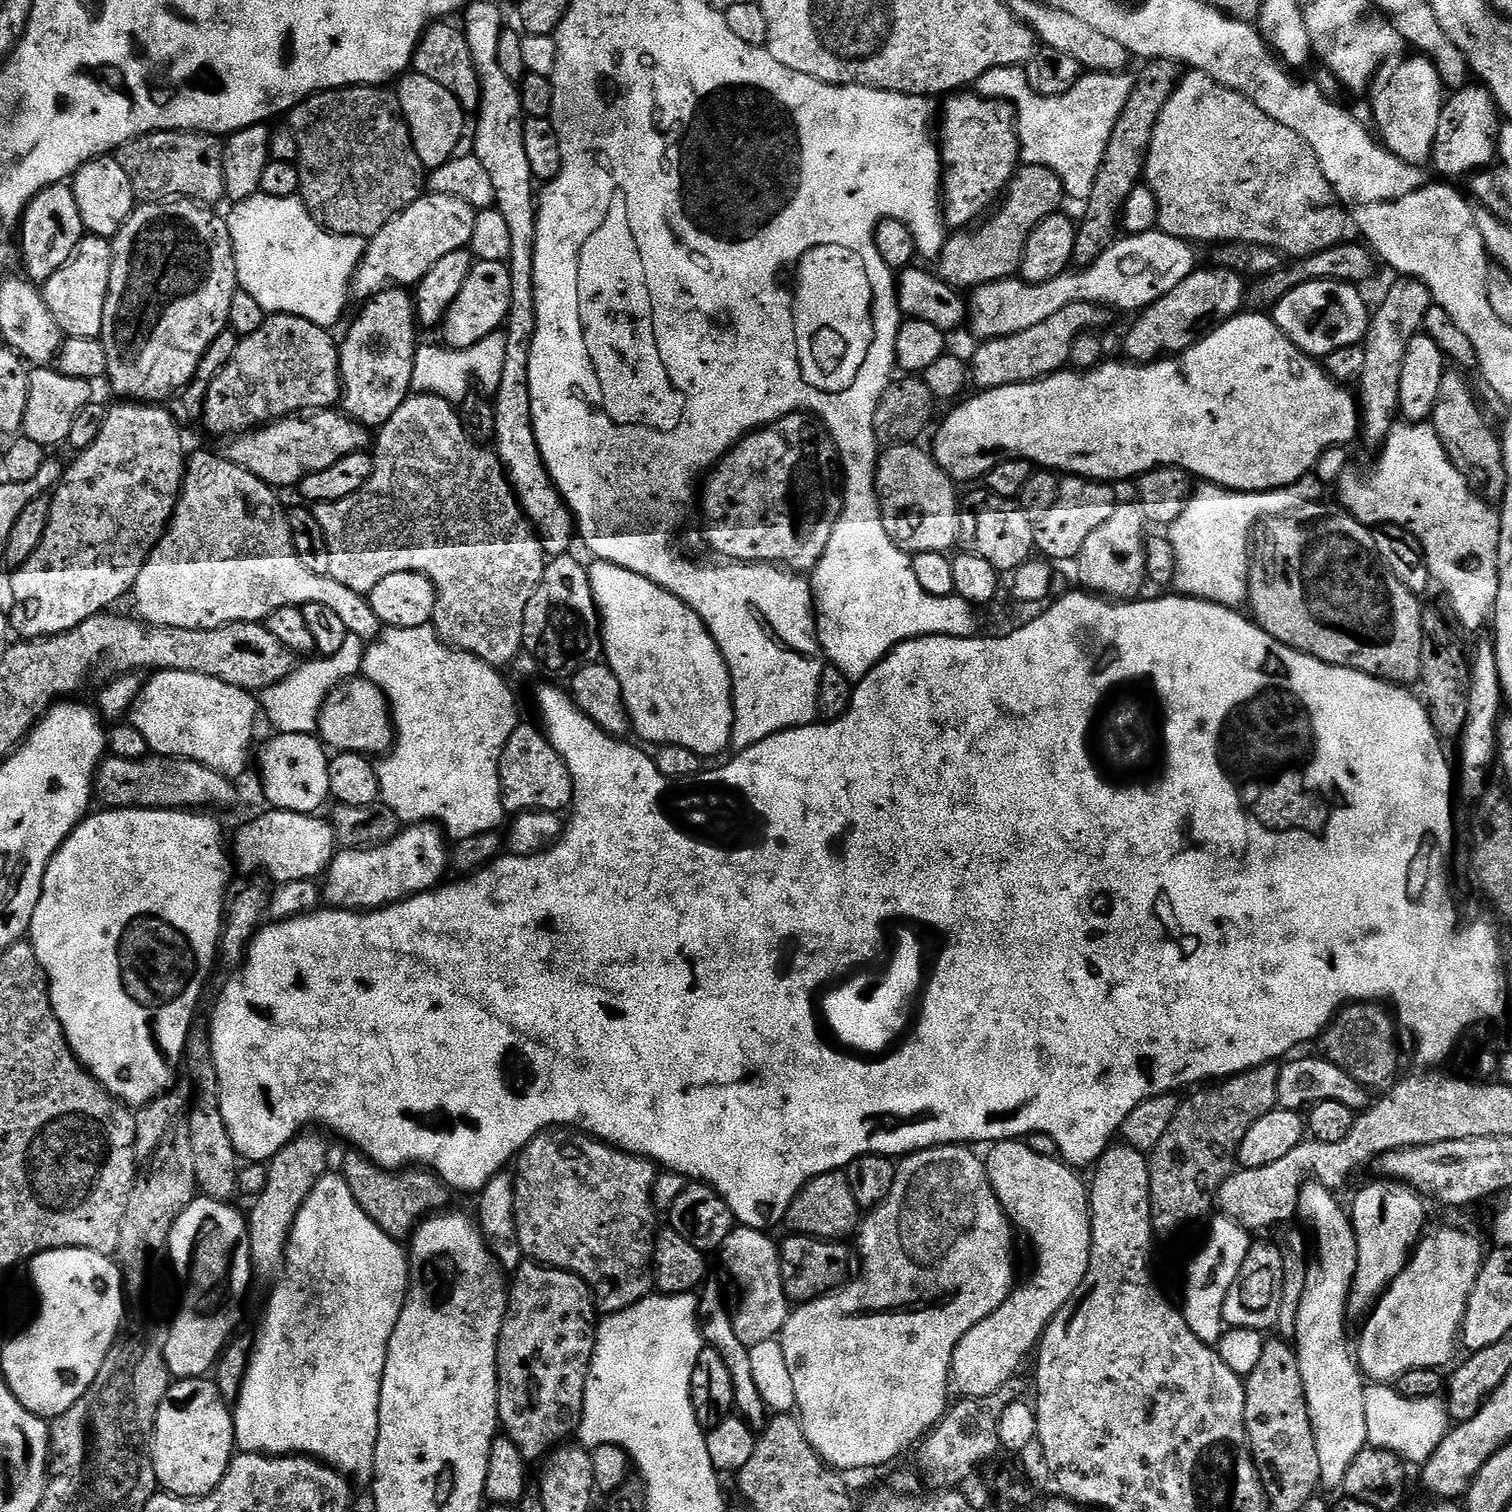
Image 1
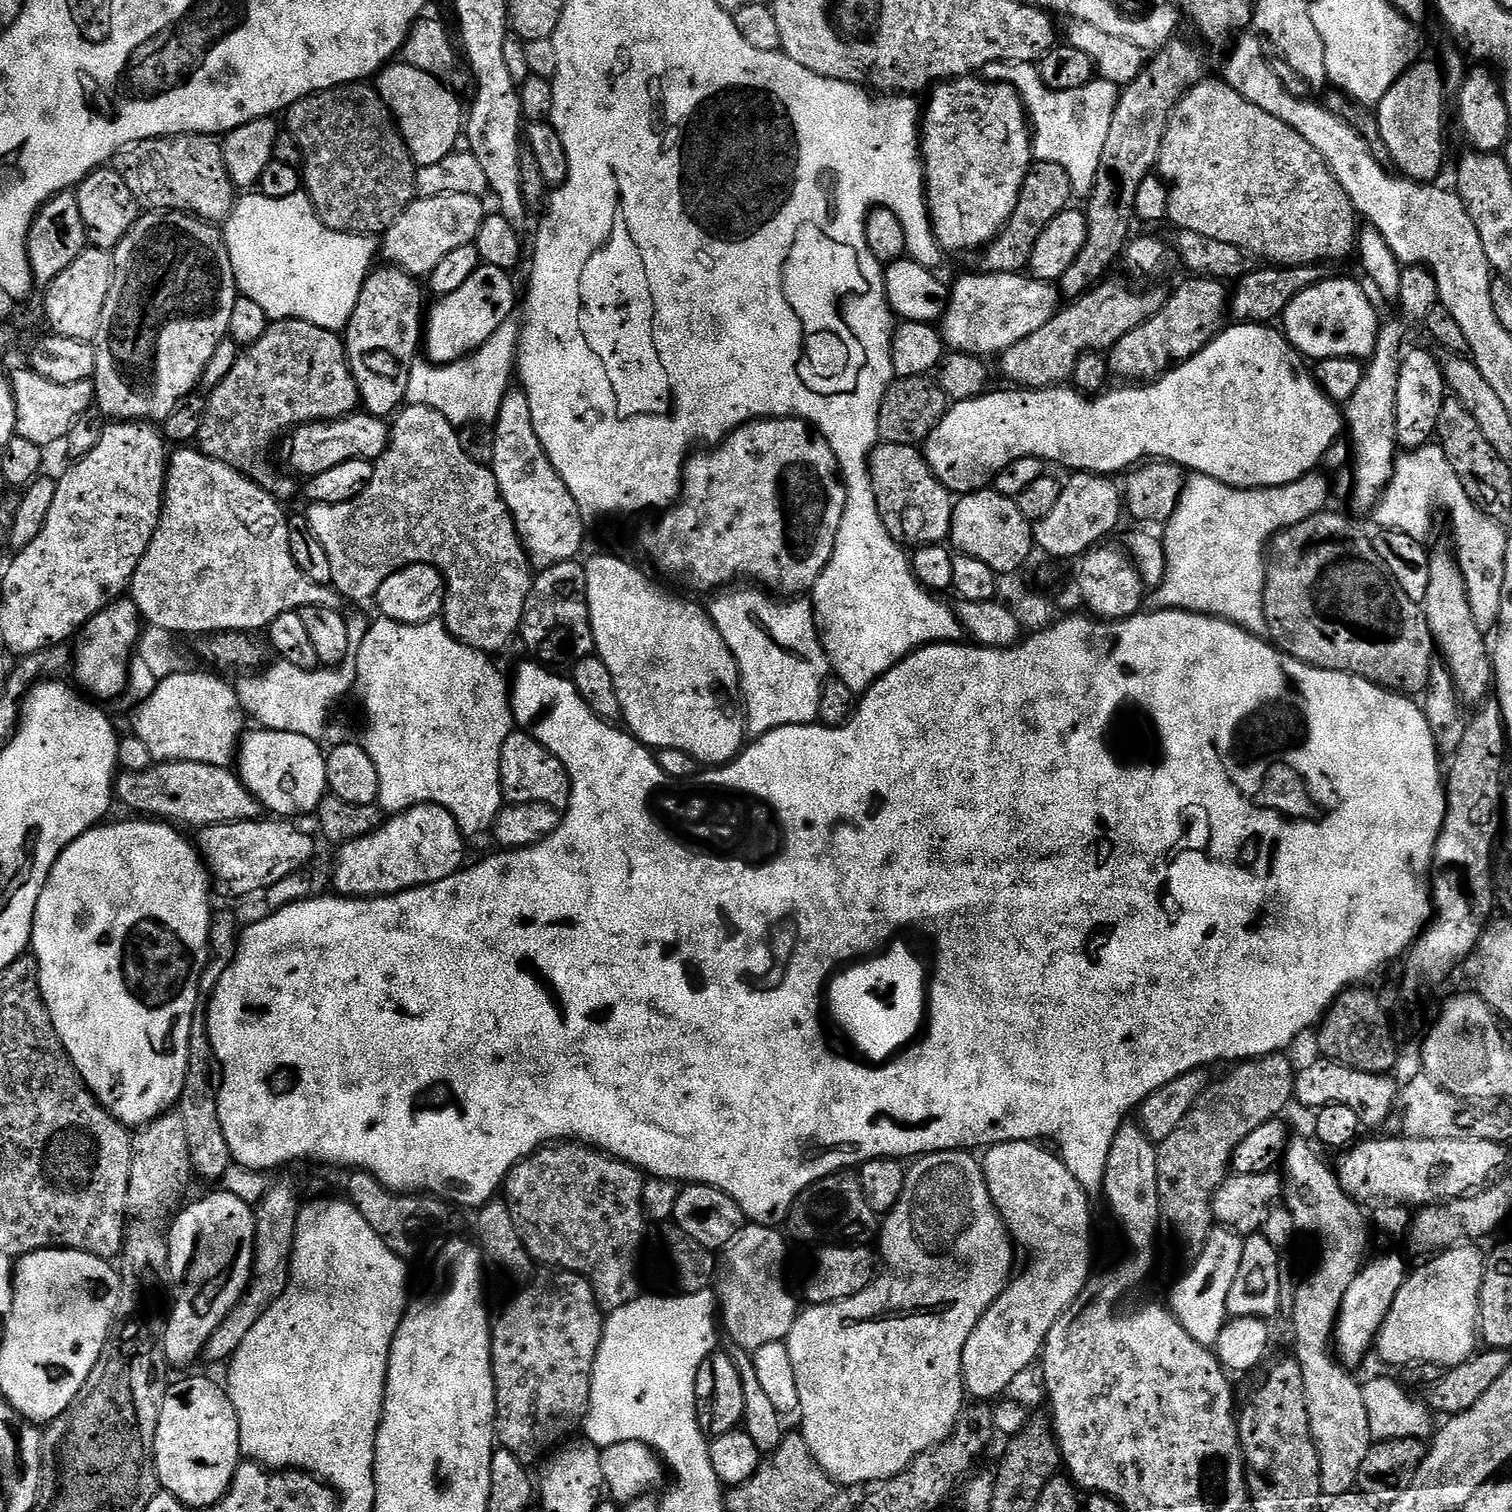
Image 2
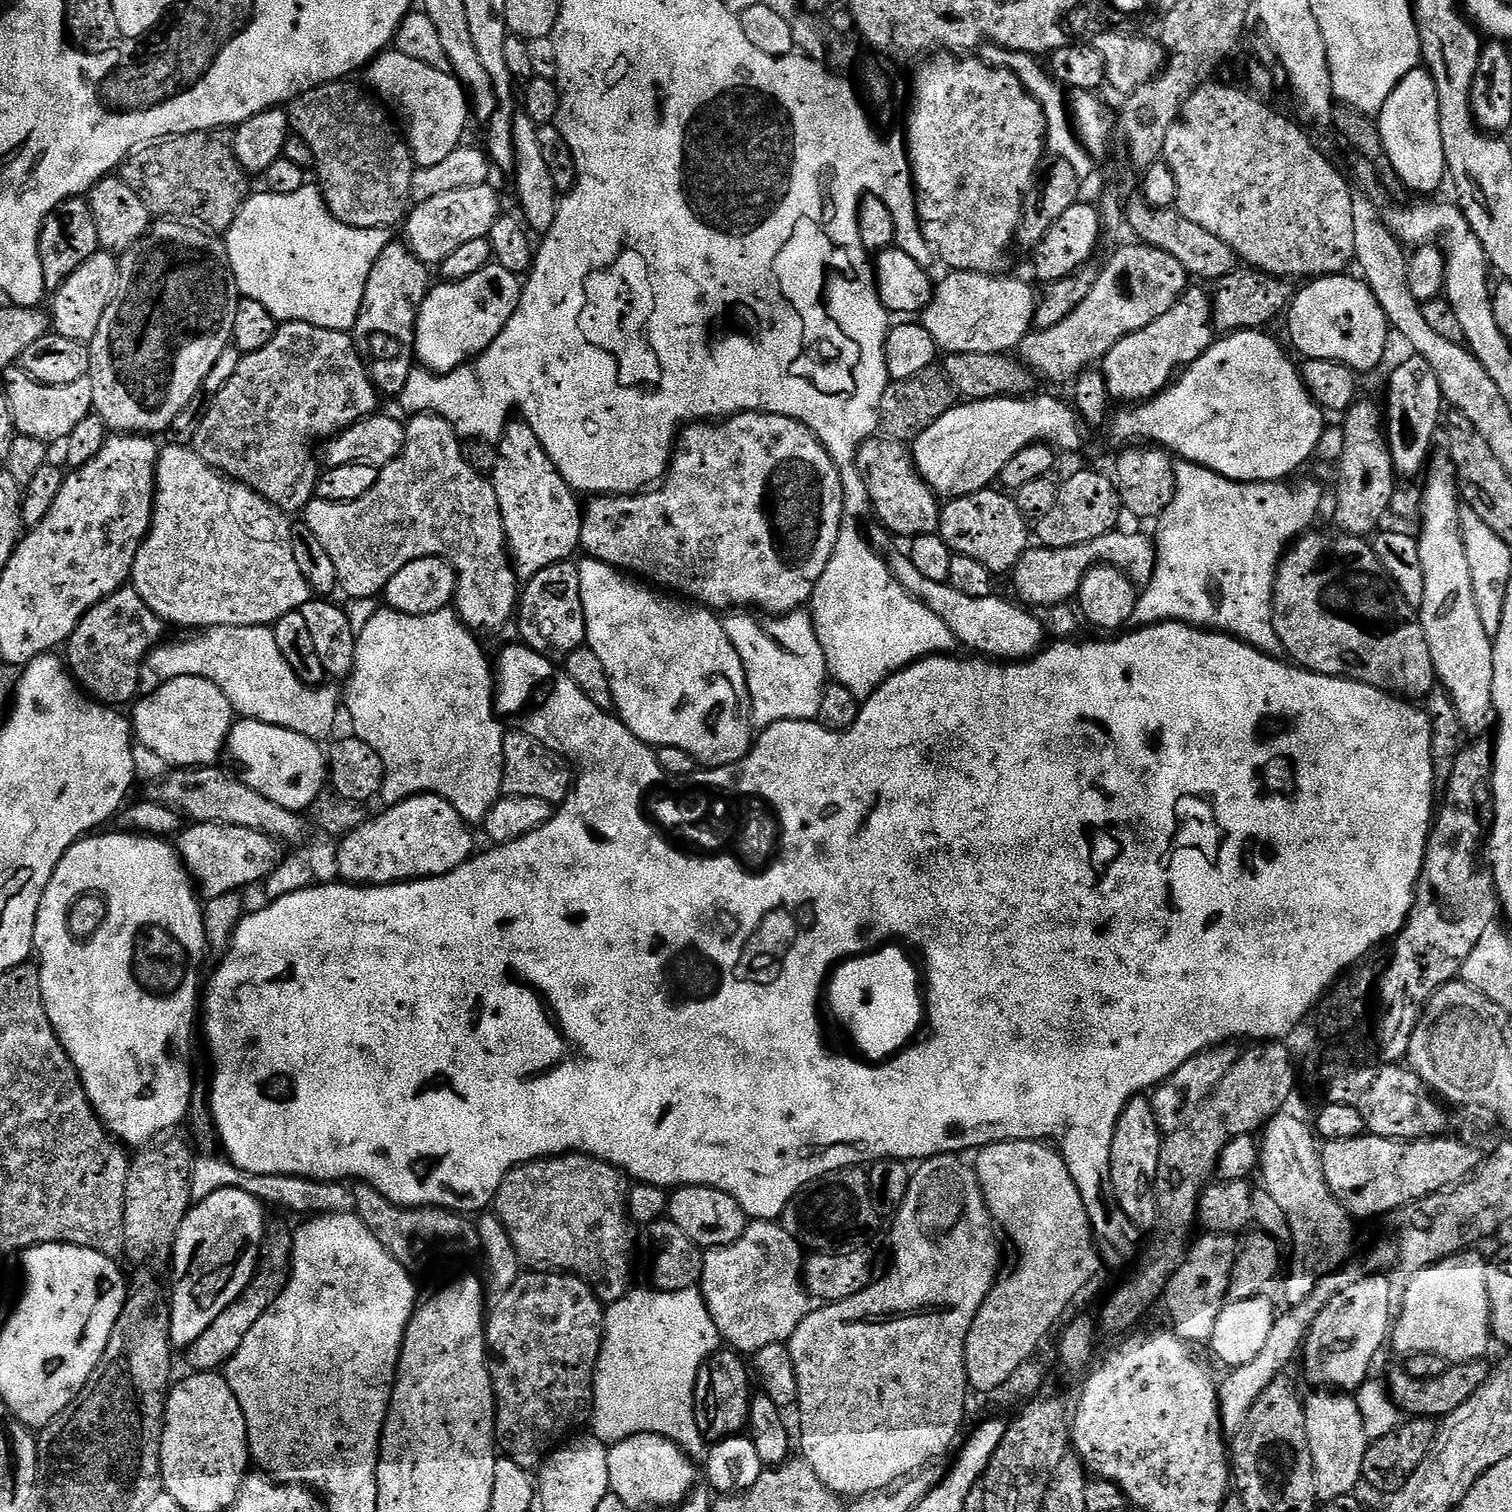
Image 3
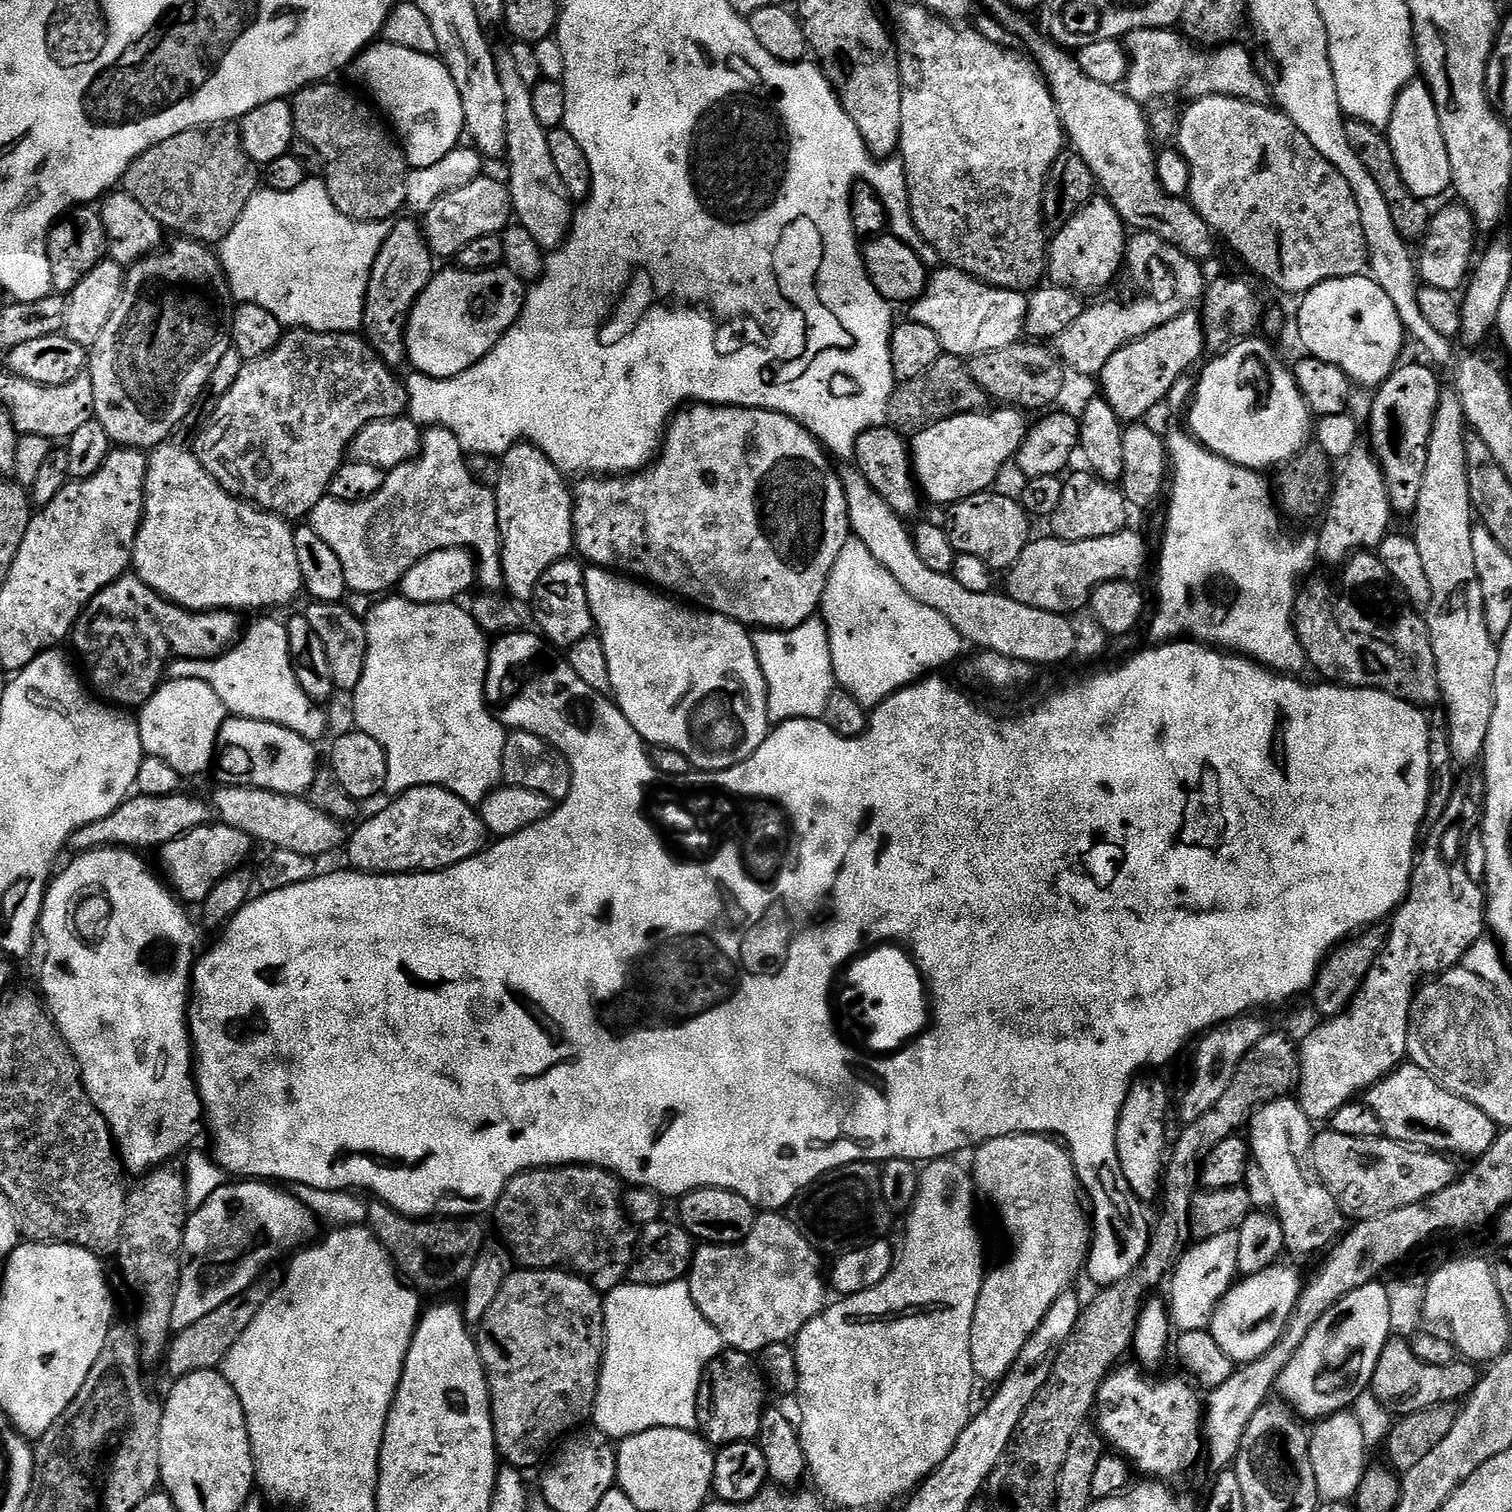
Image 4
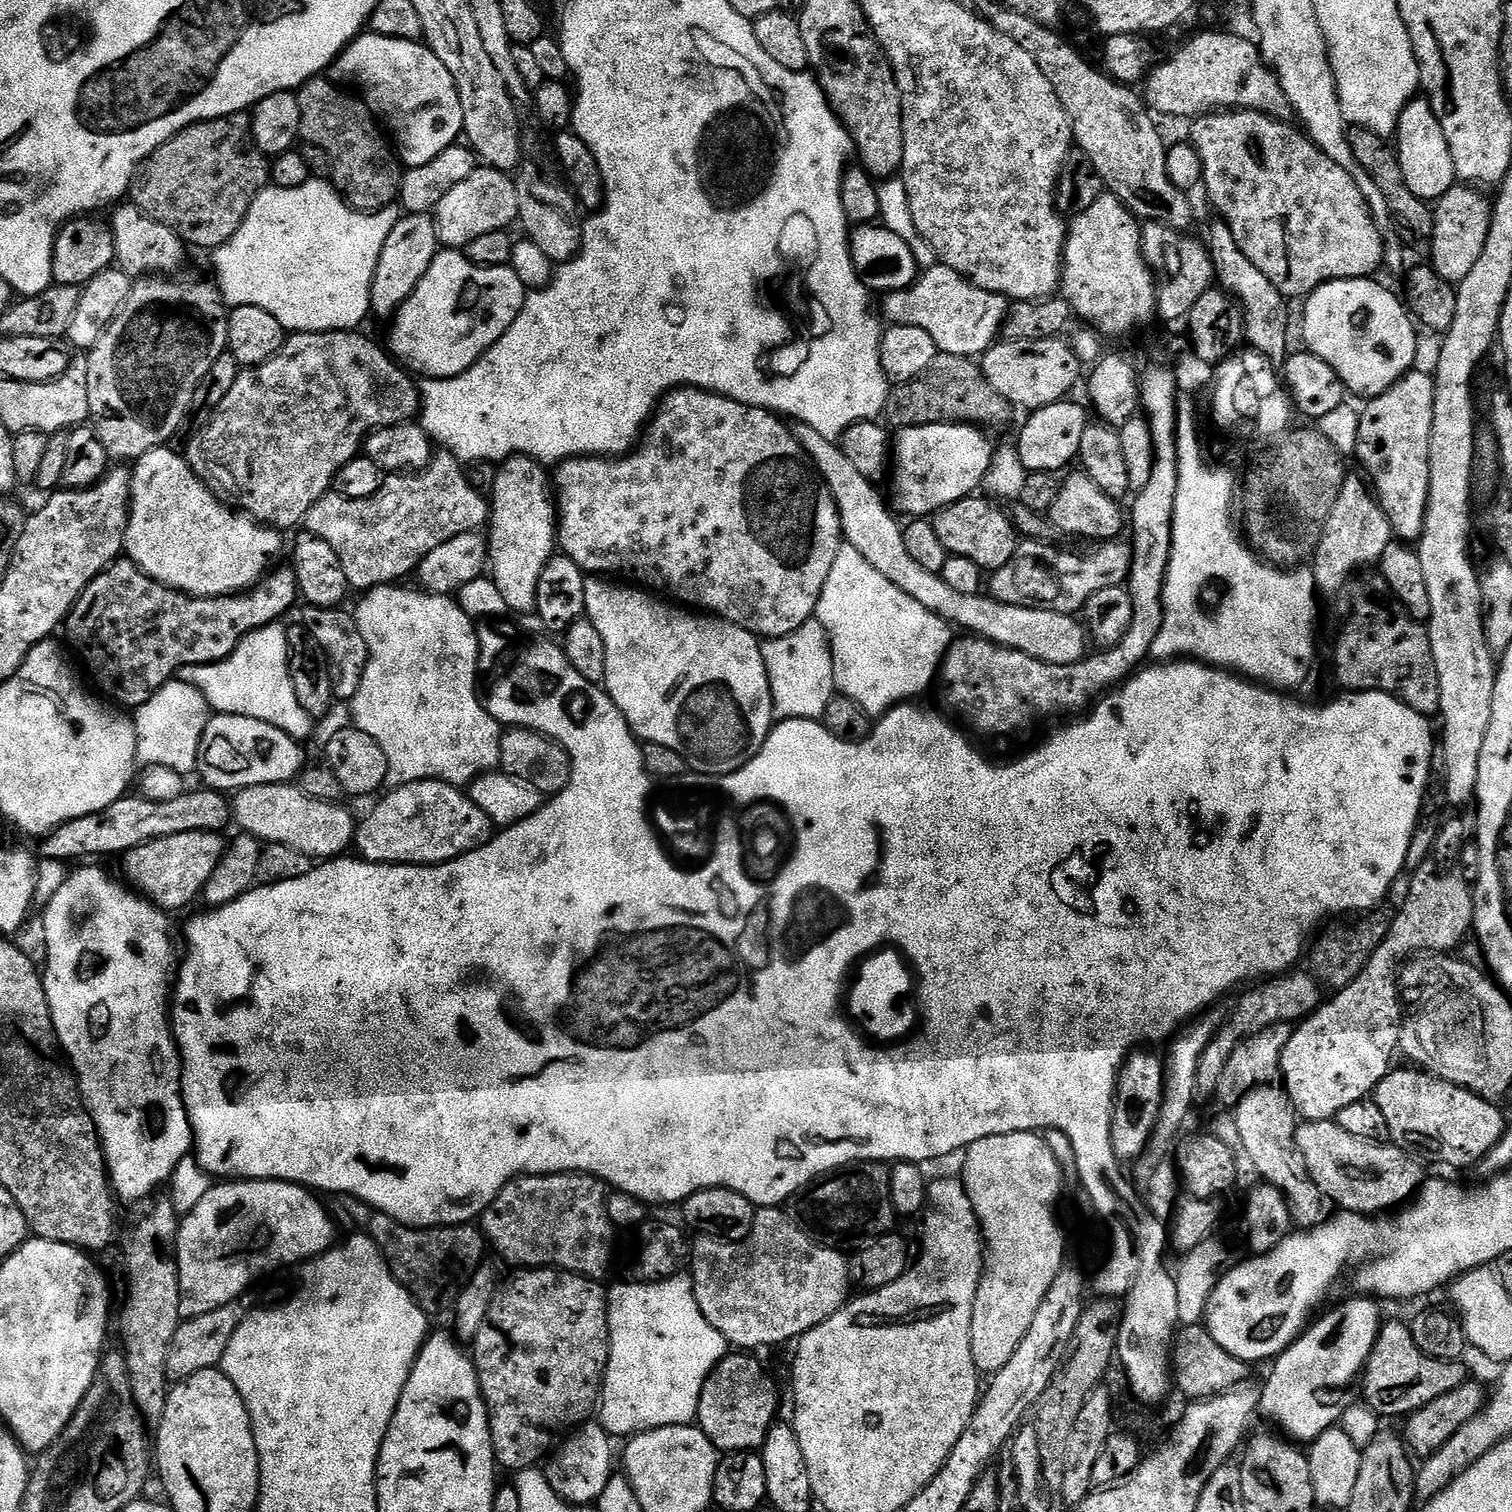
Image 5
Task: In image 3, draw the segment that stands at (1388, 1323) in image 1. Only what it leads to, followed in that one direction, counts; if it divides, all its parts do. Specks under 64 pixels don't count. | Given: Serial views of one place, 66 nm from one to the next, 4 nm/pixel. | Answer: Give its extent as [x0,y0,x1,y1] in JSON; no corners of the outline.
[1390,1250,1493,1365]

